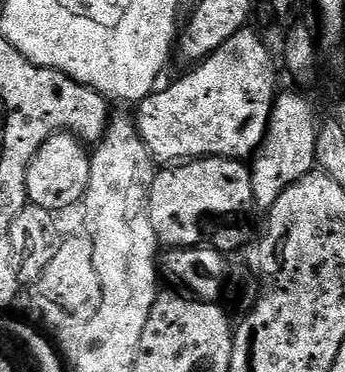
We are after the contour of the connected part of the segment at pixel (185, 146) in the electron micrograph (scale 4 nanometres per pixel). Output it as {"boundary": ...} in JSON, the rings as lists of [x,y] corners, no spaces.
{"boundary":[[[246,27],[235,31],[235,35],[231,35],[231,39],[227,39],[227,43],[223,43],[223,47],[219,47],[219,51],[215,51],[204,61],[200,62],[196,67],[190,68],[186,77],[181,77],[178,81],[173,81],[169,86],[158,88],[149,94],[144,101],[136,106],[135,120],[137,129],[141,132],[145,146],[148,147],[149,153],[153,158],[161,163],[184,163],[190,159],[198,157],[232,157],[234,159],[249,159],[257,152],[258,147],[263,143],[265,134],[269,132],[269,120],[273,114],[273,103],[279,96],[279,88],[277,89],[277,69],[279,73],[279,65],[273,62],[273,53],[265,46],[265,41],[259,34],[253,30],[253,27]]]}

